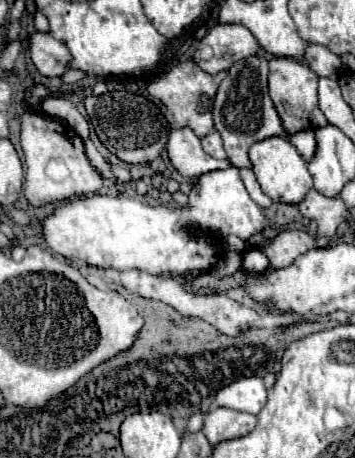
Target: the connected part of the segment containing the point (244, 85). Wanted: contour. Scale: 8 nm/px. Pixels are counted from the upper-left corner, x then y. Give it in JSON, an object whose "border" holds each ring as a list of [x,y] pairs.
{"border":[[[263,55],[237,61],[229,69],[229,75],[221,81],[217,97],[215,97],[215,105],[213,105],[215,129],[223,137],[227,159],[239,169],[251,167],[247,151],[253,143],[263,141],[273,135],[281,135],[281,131],[283,131],[281,119],[267,93],[267,75],[269,75],[269,67],[267,67],[267,57],[263,57]]]}

